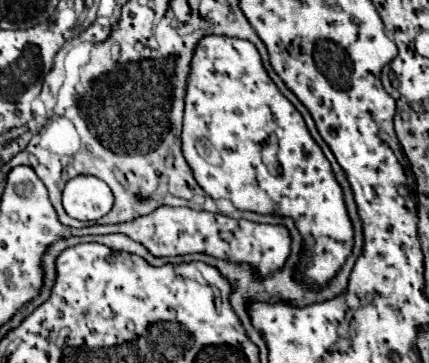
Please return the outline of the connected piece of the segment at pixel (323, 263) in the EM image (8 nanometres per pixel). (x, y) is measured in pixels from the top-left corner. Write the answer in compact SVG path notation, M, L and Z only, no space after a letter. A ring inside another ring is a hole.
M204 35L204 39L200 39L200 43L196 43L196 51L192 55L192 63L190 63L190 75L188 75L188 83L186 83L186 109L184 109L184 129L182 129L182 153L184 153L184 159L186 163L190 165L192 173L194 173L194 179L198 181L198 185L204 189L206 195L210 195L212 199L230 199L234 203L234 207L238 209L244 209L244 211L254 211L254 213L278 213L278 215L286 215L286 217L292 217L296 221L296 227L300 229L302 233L302 239L304 239L304 245L314 245L314 263L312 263L312 281L316 285L324 285L328 279L332 279L338 269L344 265L346 257L350 255L352 251L352 243L354 243L354 231L352 231L352 223L350 223L350 217L346 213L346 205L344 205L344 197L342 197L342 189L340 185L336 183L334 179L334 173L330 169L330 163L328 159L324 157L322 149L318 147L318 143L310 137L308 129L306 129L306 123L302 119L302 115L296 111L296 107L278 91L278 87L274 85L274 81L268 77L266 69L262 69L262 61L260 61L260 55L256 51L256 47L248 41L242 41L242 39L234 39L234 37L226 37L226 35ZM268 135L276 135L278 141L280 141L280 149L278 149L278 175L272 175L268 171L268 167L262 163L260 159L260 143L258 141L264 141L268 139ZM206 145L218 145L218 165L214 165L206 153L202 153L202 149L206 149Z

